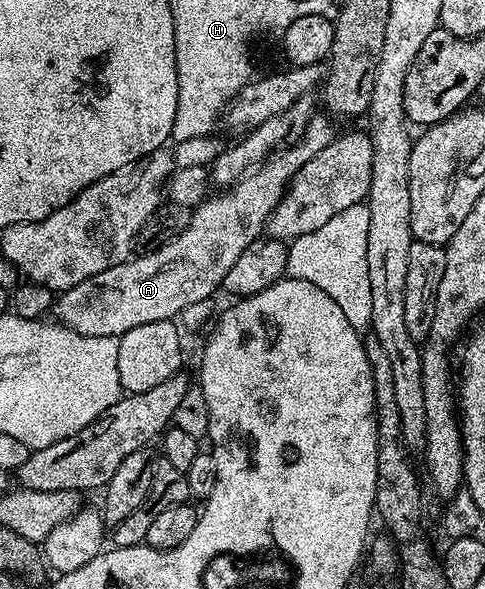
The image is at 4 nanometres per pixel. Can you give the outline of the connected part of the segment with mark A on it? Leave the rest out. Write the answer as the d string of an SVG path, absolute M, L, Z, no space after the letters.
M313 115L300 140L290 143L276 154L262 160L260 164L246 172L237 183L228 185L222 191L225 192L222 196L210 195L200 205L193 208L190 224L177 237L171 238L157 248L142 251L142 256L137 254L119 266L111 266L111 270L103 270L103 274L95 274L91 278L79 282L79 286L64 289L54 299L51 309L52 319L84 336L118 338L127 334L135 326L180 317L195 302L212 297L216 293L216 288L220 289L224 285L227 270L231 270L231 266L235 266L239 254L243 254L243 250L247 250L247 246L251 246L251 242L262 239L271 214L275 210L275 206L279 206L285 191L289 189L295 173L307 162L311 162L311 158L315 158L315 154L319 154L319 150L323 150L323 146L327 146L335 139L332 124L334 121L328 115L325 116Z

